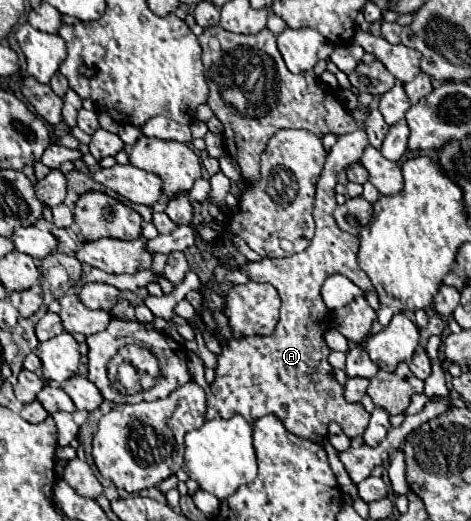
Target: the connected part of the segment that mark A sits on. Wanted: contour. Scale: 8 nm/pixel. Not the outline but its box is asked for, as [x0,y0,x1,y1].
[201,128,373,438]

